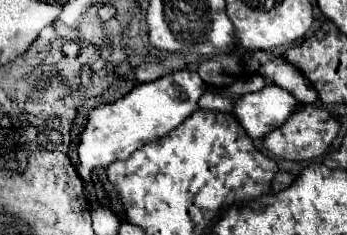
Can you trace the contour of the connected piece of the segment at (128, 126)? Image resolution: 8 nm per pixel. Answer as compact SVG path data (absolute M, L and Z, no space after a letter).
M175 71L167 77L159 77L149 83L137 85L131 93L121 97L115 103L99 105L91 111L85 131L81 135L79 151L79 175L81 179L91 179L91 169L107 167L113 161L127 159L133 151L141 149L147 143L153 143L173 131L183 123L193 111L199 109L197 101L207 89L205 81L197 73Z

